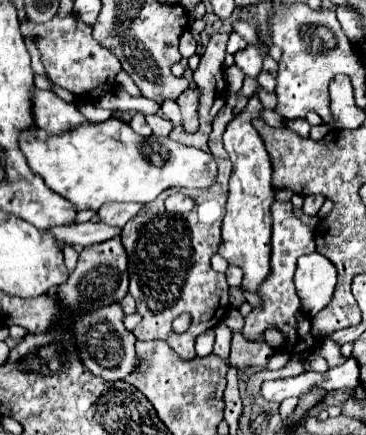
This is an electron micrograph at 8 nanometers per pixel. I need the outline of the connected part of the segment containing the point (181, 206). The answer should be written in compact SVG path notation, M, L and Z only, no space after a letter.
M172 194L166 198L166 210L174 212L174 214L182 214L188 212L190 208L194 208L194 198L186 196L186 194Z

